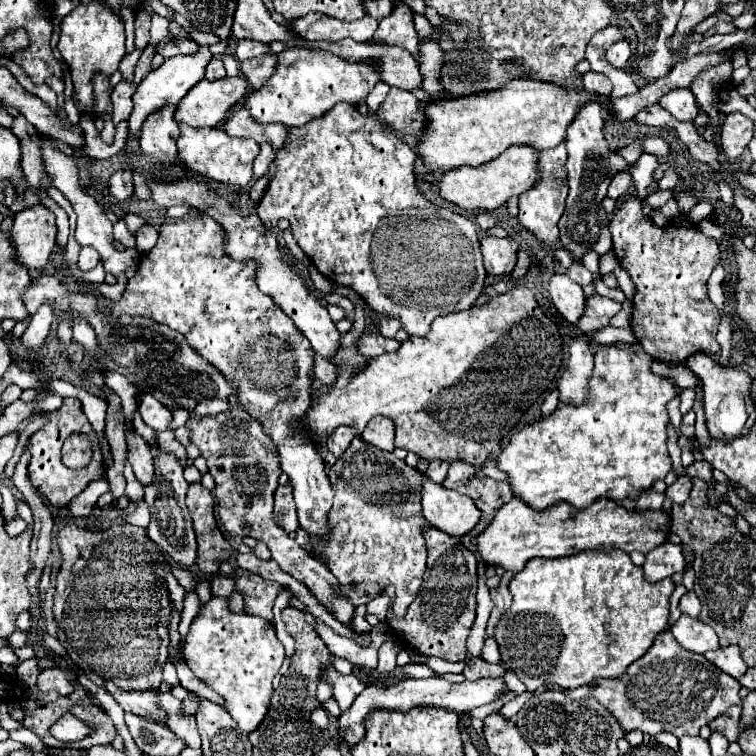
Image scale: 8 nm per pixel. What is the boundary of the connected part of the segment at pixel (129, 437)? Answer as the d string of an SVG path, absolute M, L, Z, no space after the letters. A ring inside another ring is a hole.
M124 421L124 435L126 435L126 445L128 445L128 461L134 469L134 475L142 485L148 485L154 473L150 447L130 421Z

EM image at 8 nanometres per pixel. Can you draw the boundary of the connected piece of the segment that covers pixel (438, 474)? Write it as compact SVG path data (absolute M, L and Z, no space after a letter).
M432 461L426 471L426 475L430 479L434 479L436 483L442 483L446 479L446 473L448 473L448 463L444 463L444 461Z

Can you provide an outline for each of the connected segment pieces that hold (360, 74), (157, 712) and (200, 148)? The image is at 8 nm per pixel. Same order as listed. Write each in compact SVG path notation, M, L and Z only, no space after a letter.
M292 47L278 53L278 67L274 75L264 83L264 87L248 95L244 107L262 125L282 123L286 127L302 127L330 111L340 101L358 105L368 97L378 81L380 71L376 71L372 63L348 63L328 51Z
M104 683L104 689L108 689L114 699L120 703L120 707L126 713L134 713L140 717L148 717L160 723L166 723L168 713L164 707L158 703L158 693L156 691L122 691L114 683Z
M184 123L180 125L180 137L176 139L178 157L184 165L204 177L210 177L220 183L246 187L252 181L252 161L260 151L260 145L254 139L236 139L222 129L192 129Z

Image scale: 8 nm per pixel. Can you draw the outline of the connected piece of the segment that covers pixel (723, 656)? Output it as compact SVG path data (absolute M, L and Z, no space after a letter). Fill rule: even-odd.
M732 645L720 647L720 649L712 651L712 653L706 653L706 659L712 661L718 669L722 669L724 673L728 673L734 679L740 679L748 669L742 655L740 655L740 649L732 647Z

